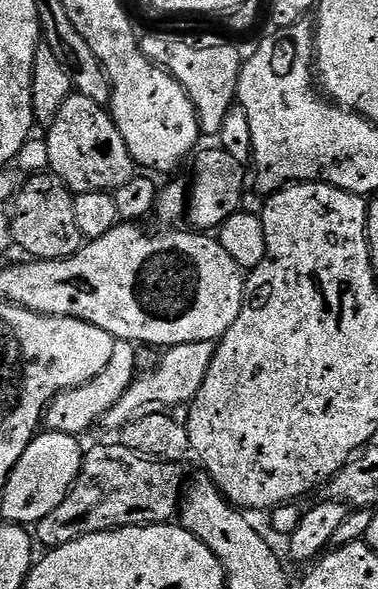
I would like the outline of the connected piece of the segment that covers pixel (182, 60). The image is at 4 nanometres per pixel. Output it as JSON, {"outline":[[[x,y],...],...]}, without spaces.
{"outline":[[[160,29],[156,33],[159,40],[141,38],[140,46],[144,57],[148,57],[157,67],[162,67],[188,93],[198,114],[198,129],[203,136],[221,136],[224,117],[236,106],[238,82],[242,70],[238,68],[238,55],[227,47],[193,48],[192,45],[179,44],[177,37],[169,30]]]}

